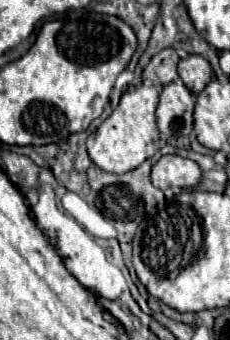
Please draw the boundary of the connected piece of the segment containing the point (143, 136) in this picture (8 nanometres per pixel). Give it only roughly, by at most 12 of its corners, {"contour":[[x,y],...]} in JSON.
{"contour":[[153,85],[125,91],[87,139],[89,157],[127,173],[159,151]]}

